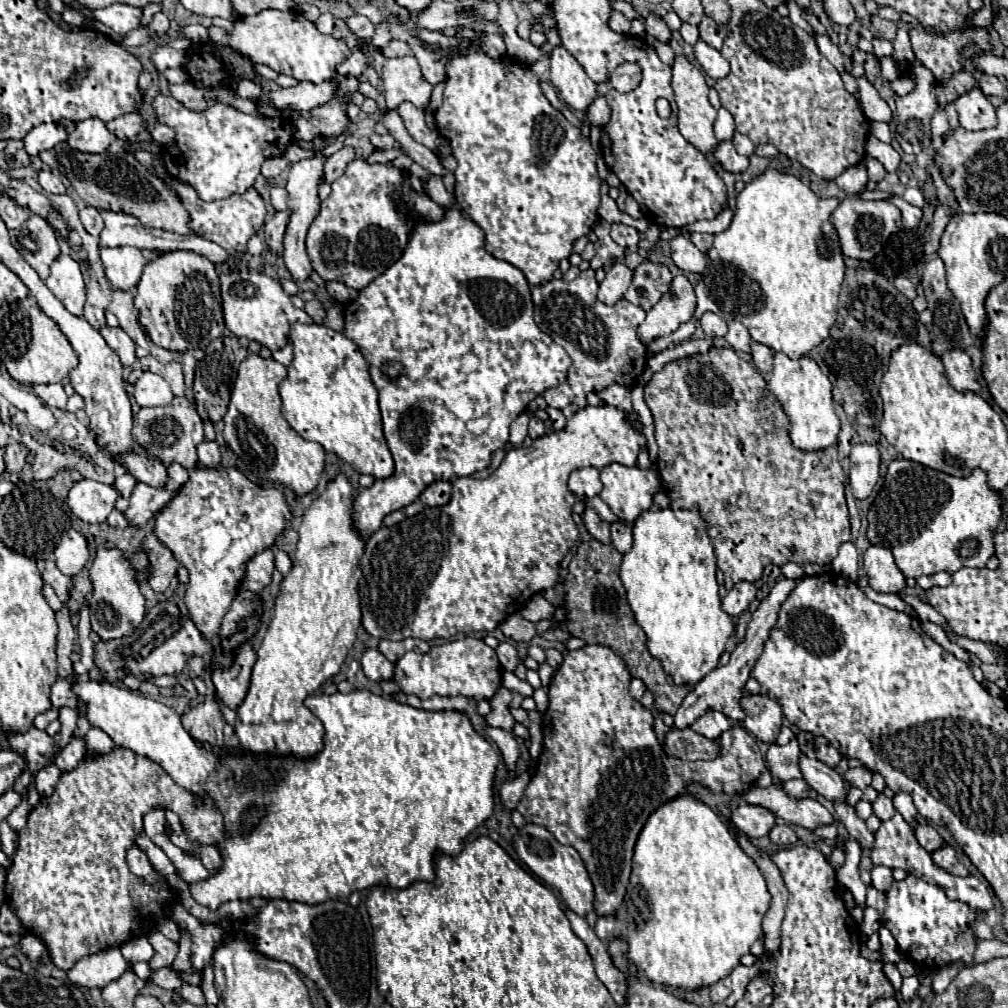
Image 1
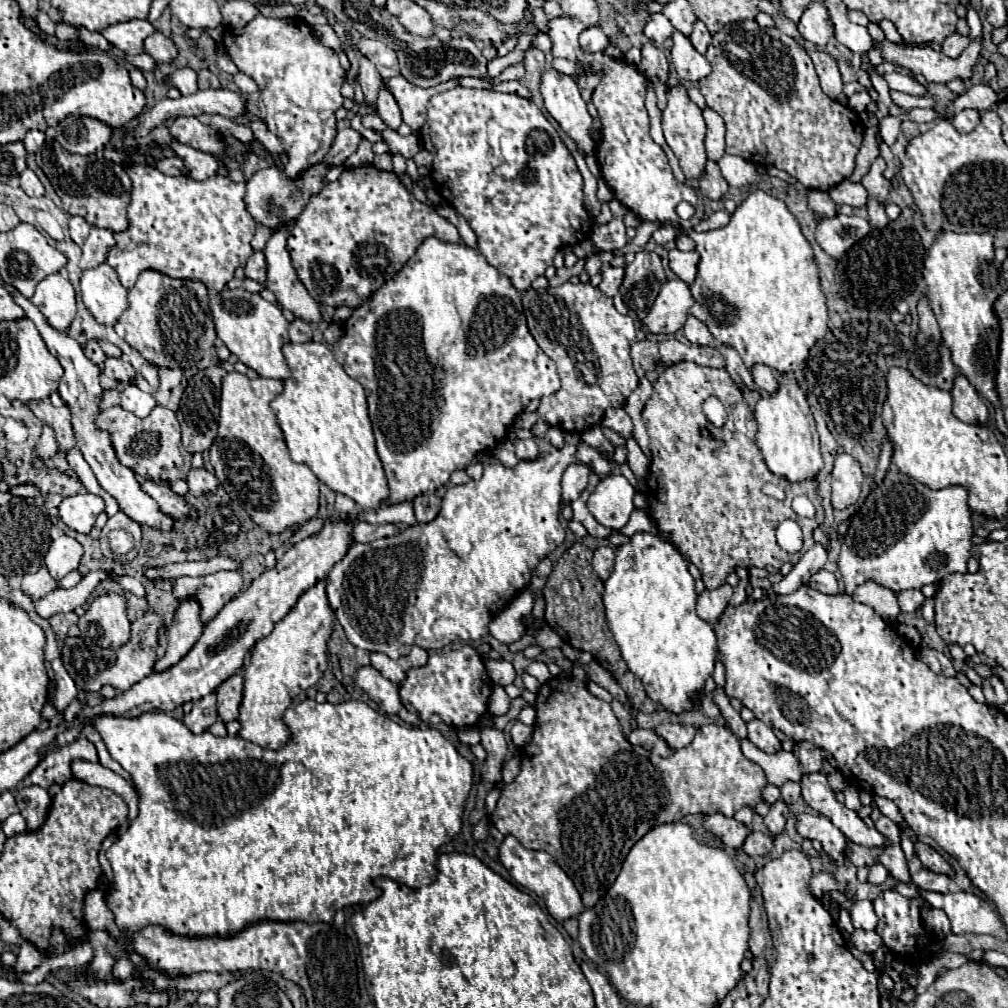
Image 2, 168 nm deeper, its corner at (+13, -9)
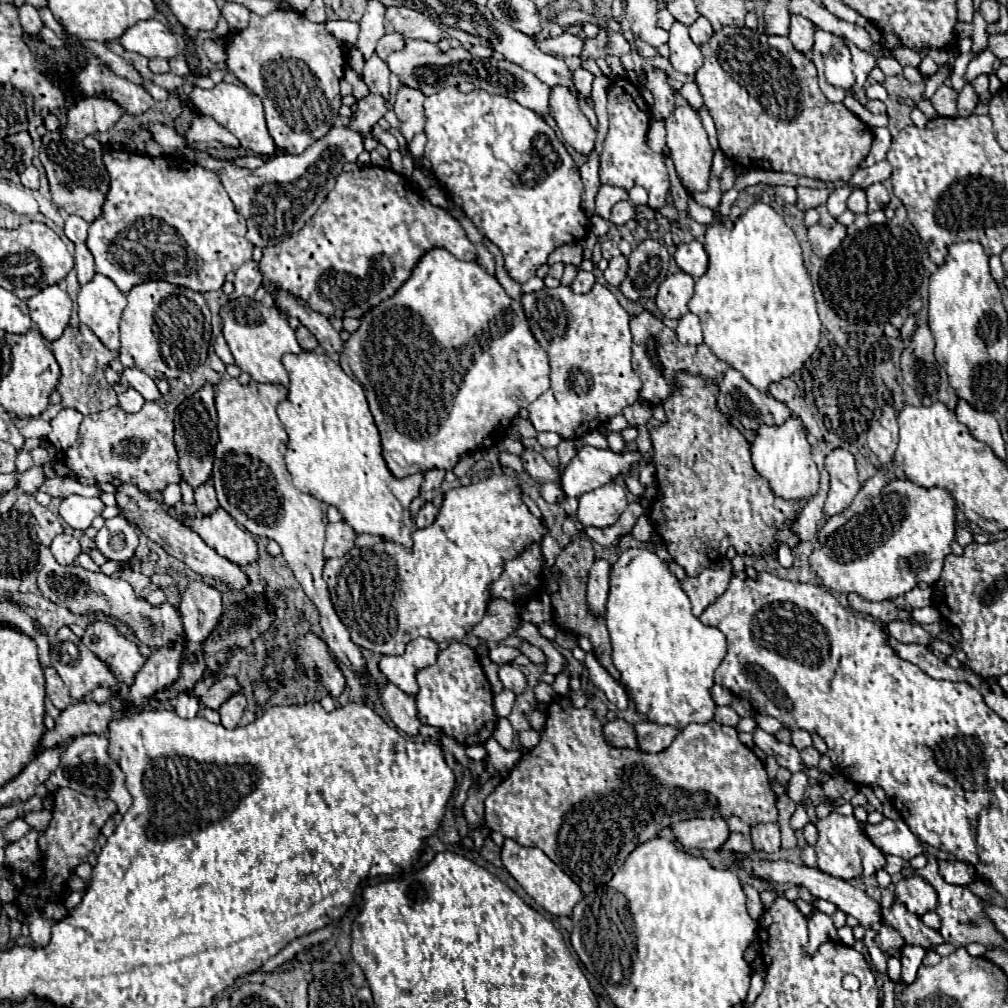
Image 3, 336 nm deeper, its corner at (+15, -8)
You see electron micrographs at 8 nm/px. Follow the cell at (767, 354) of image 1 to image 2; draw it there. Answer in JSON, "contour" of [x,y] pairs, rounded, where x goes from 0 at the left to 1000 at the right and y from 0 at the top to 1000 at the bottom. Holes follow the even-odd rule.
{"contour":[[[748,362],[748,364],[746,364],[748,380],[750,380],[756,388],[760,388],[760,390],[772,386],[772,376],[768,376],[768,372],[770,372],[770,368],[764,366],[764,364],[760,364],[760,362]]]}

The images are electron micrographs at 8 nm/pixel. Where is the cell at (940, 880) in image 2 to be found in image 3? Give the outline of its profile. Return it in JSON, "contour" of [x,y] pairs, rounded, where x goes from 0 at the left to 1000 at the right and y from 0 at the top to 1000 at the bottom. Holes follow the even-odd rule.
{"contour":[[[905,867],[889,877],[889,889],[897,895],[901,903],[915,909],[921,903],[927,903],[931,897],[929,883],[911,867]]]}

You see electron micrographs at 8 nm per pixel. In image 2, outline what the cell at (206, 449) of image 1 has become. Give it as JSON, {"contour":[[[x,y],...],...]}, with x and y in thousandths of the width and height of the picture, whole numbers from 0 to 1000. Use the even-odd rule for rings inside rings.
{"contour":[[[190,465],[187,469],[187,481],[188,481],[188,489],[192,493],[202,493],[202,491],[210,491],[216,485],[216,475],[212,469],[206,469],[204,465]]]}

